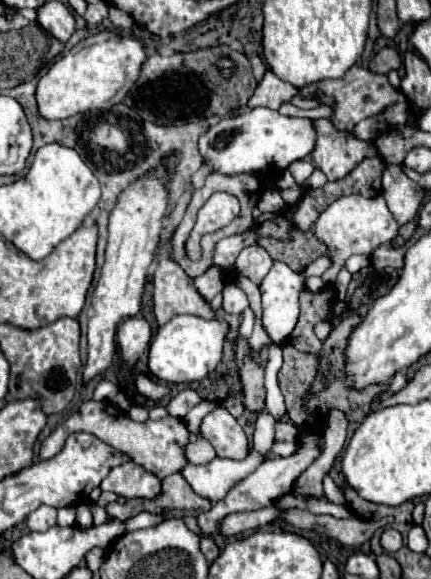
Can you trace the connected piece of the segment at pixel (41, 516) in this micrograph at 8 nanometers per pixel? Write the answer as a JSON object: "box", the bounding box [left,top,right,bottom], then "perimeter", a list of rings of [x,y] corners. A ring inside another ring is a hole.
{"box":[26,506,56,532],"perimeter":[[[40,506],[38,510],[28,514],[26,524],[32,532],[46,532],[48,528],[52,528],[56,524],[56,508]]]}

